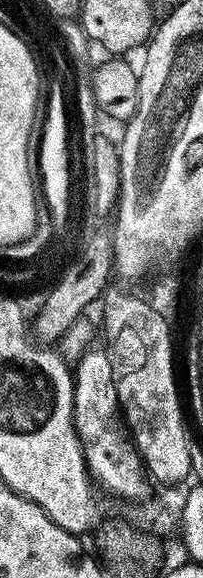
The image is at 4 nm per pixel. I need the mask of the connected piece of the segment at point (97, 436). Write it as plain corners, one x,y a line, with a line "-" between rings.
104,348
96,349
85,350
84,355
74,362
72,415
76,435
84,447
84,462
88,466
88,473
101,491
109,490
120,498
140,498
147,492
150,478
128,427
121,417
109,351

